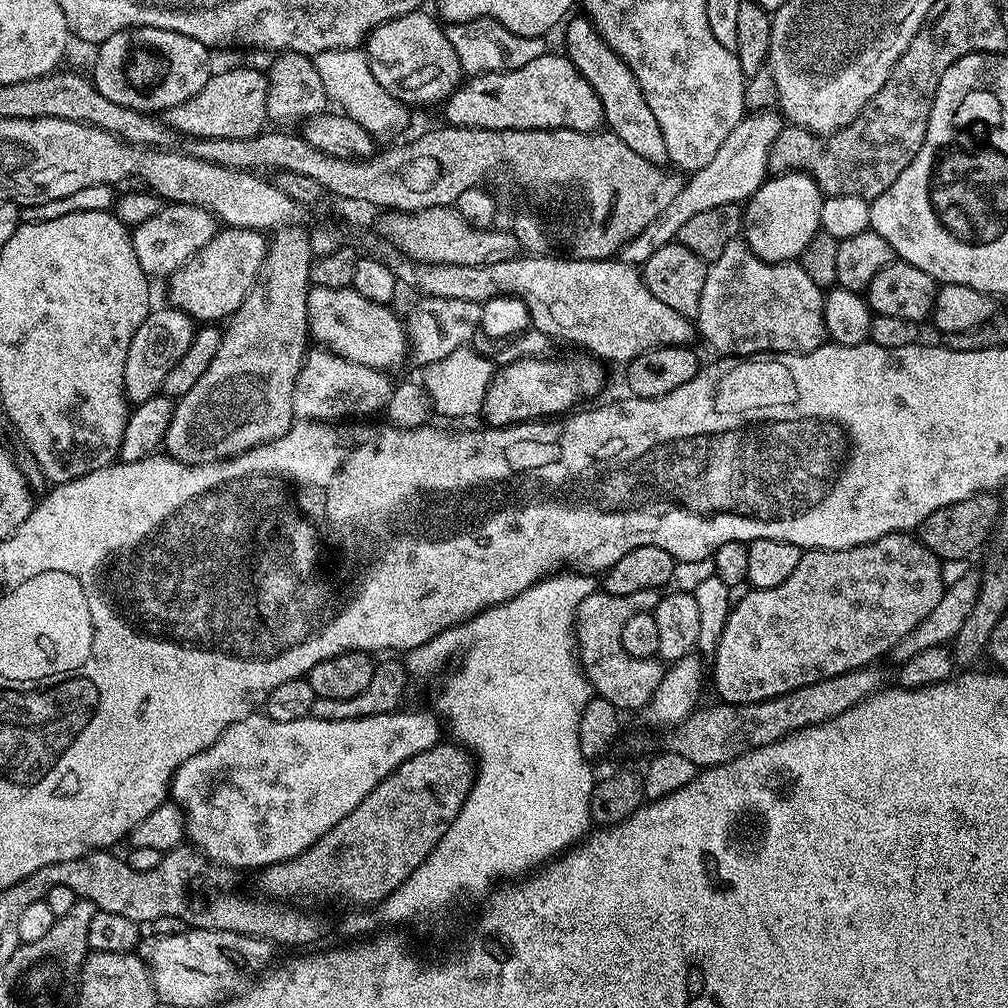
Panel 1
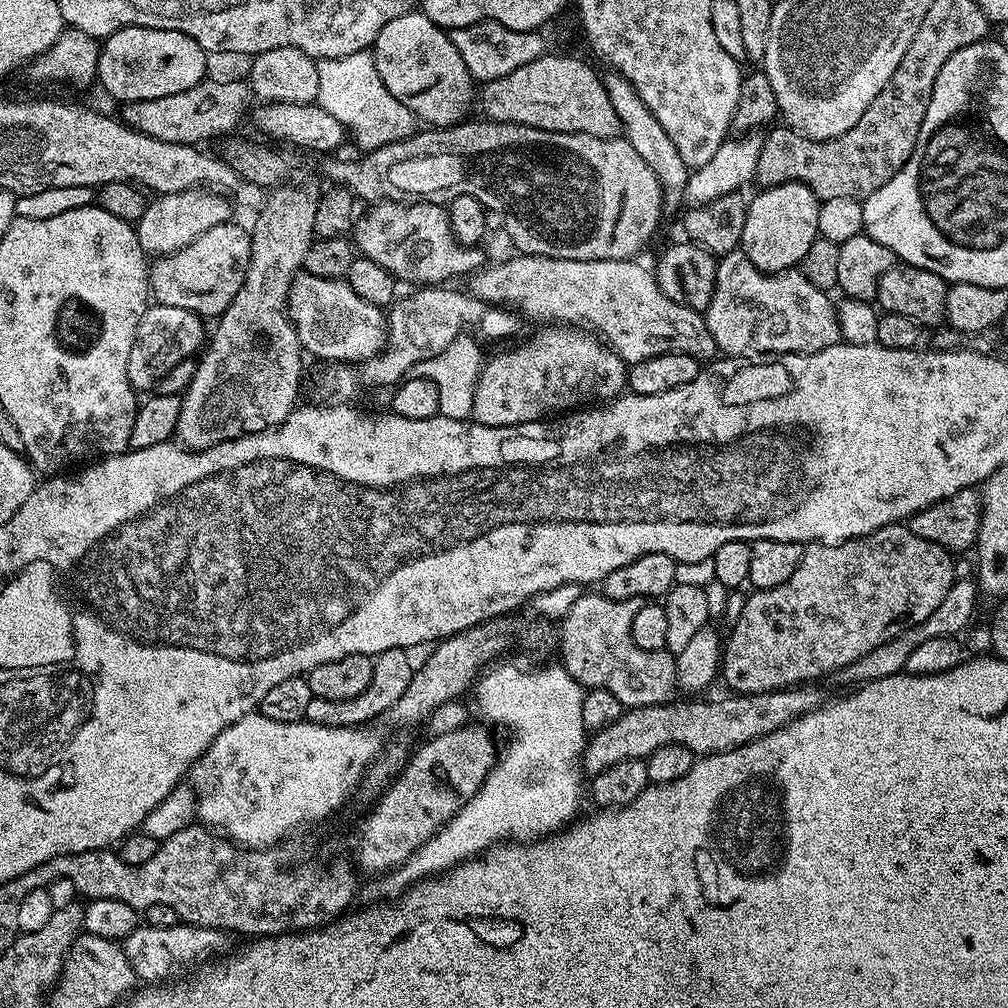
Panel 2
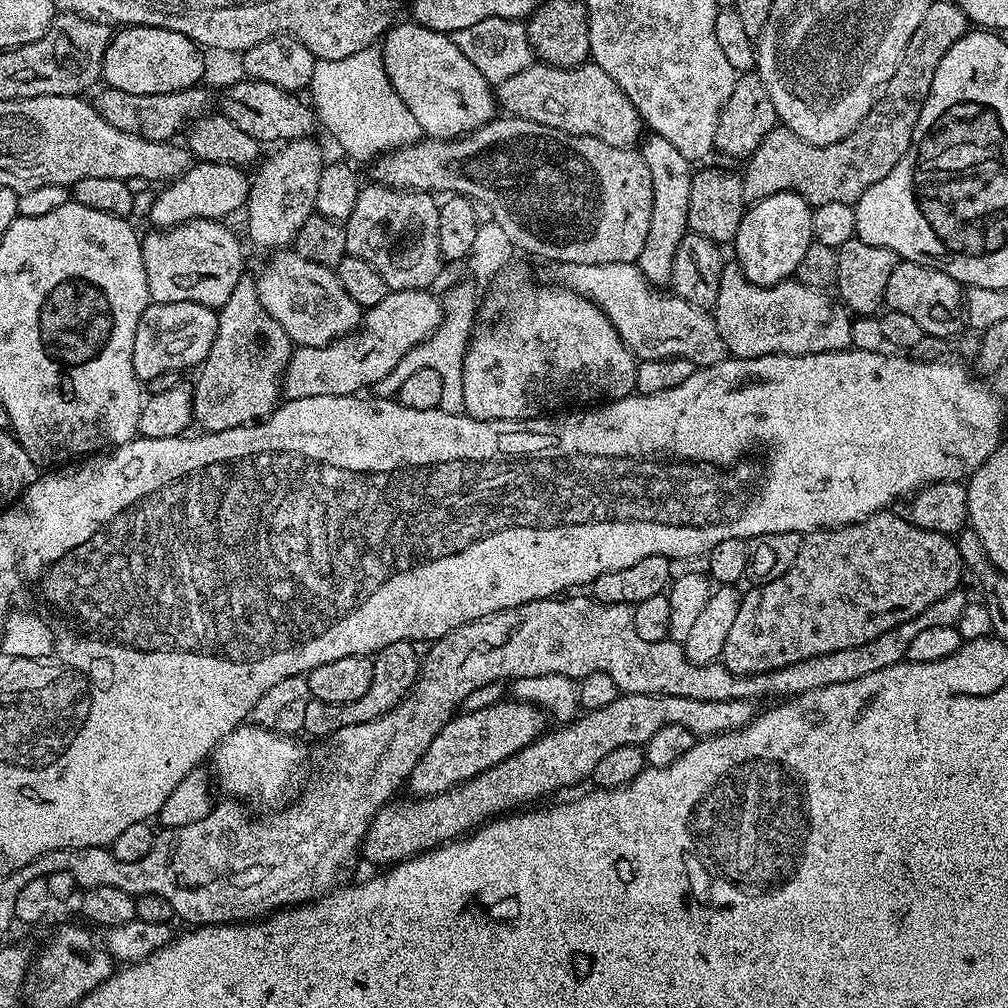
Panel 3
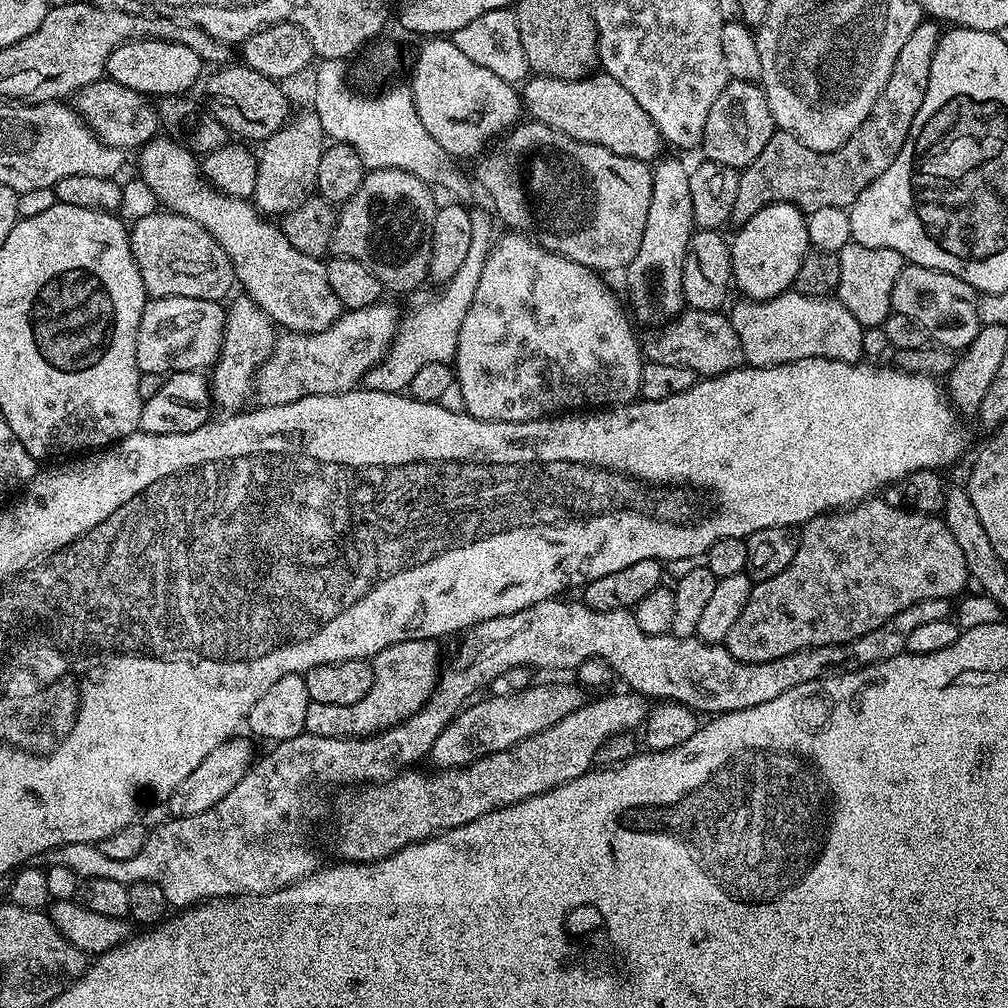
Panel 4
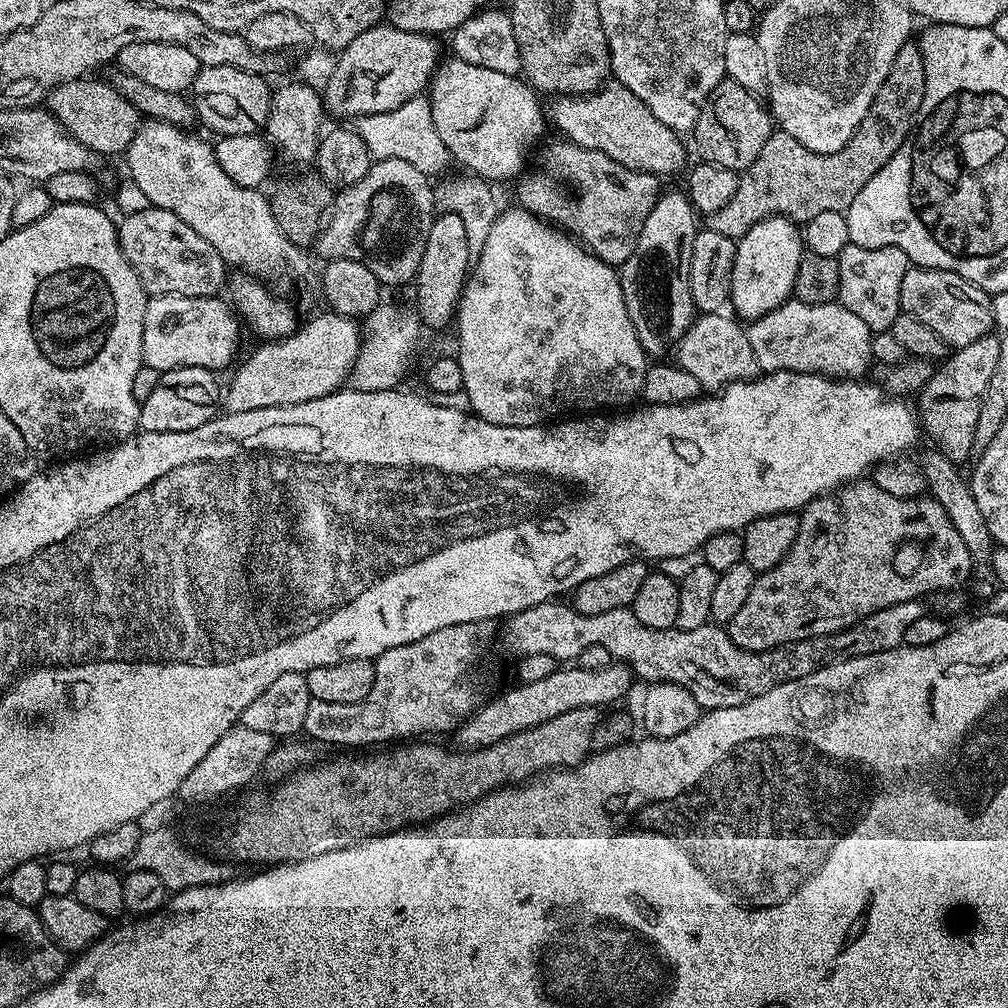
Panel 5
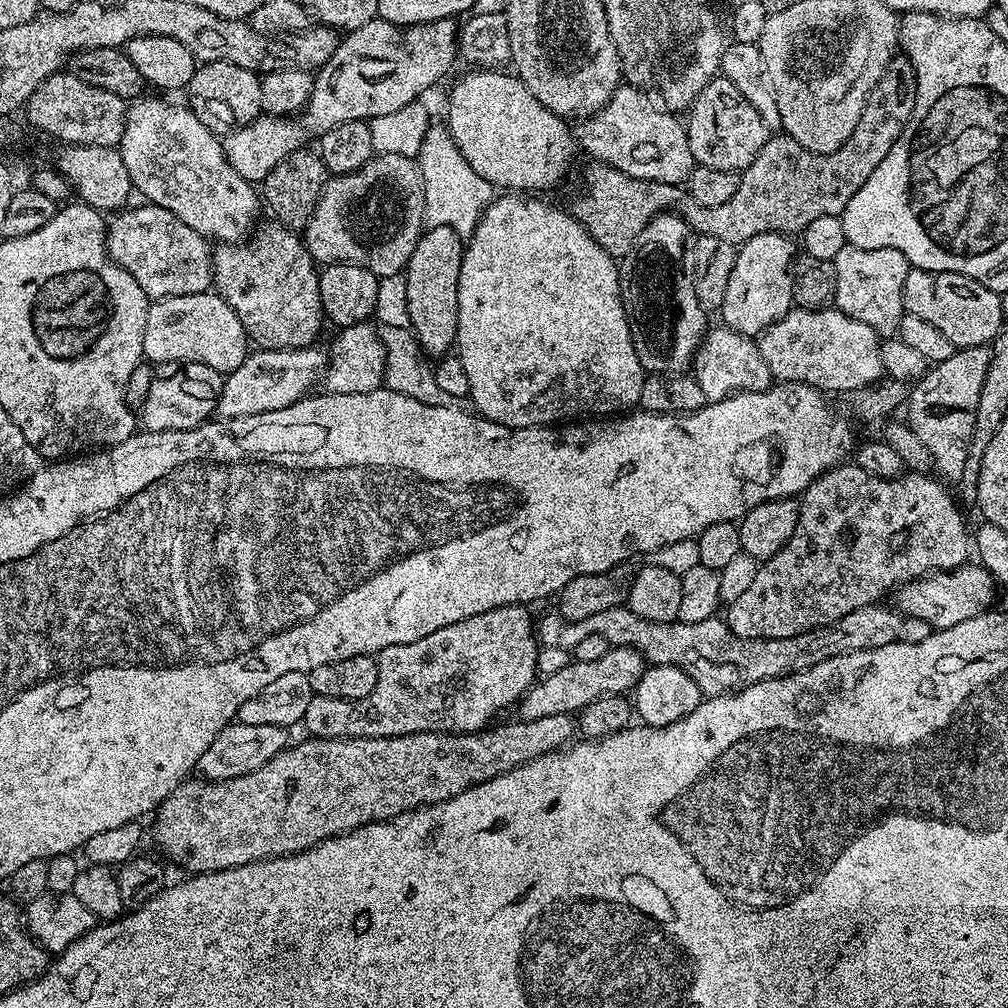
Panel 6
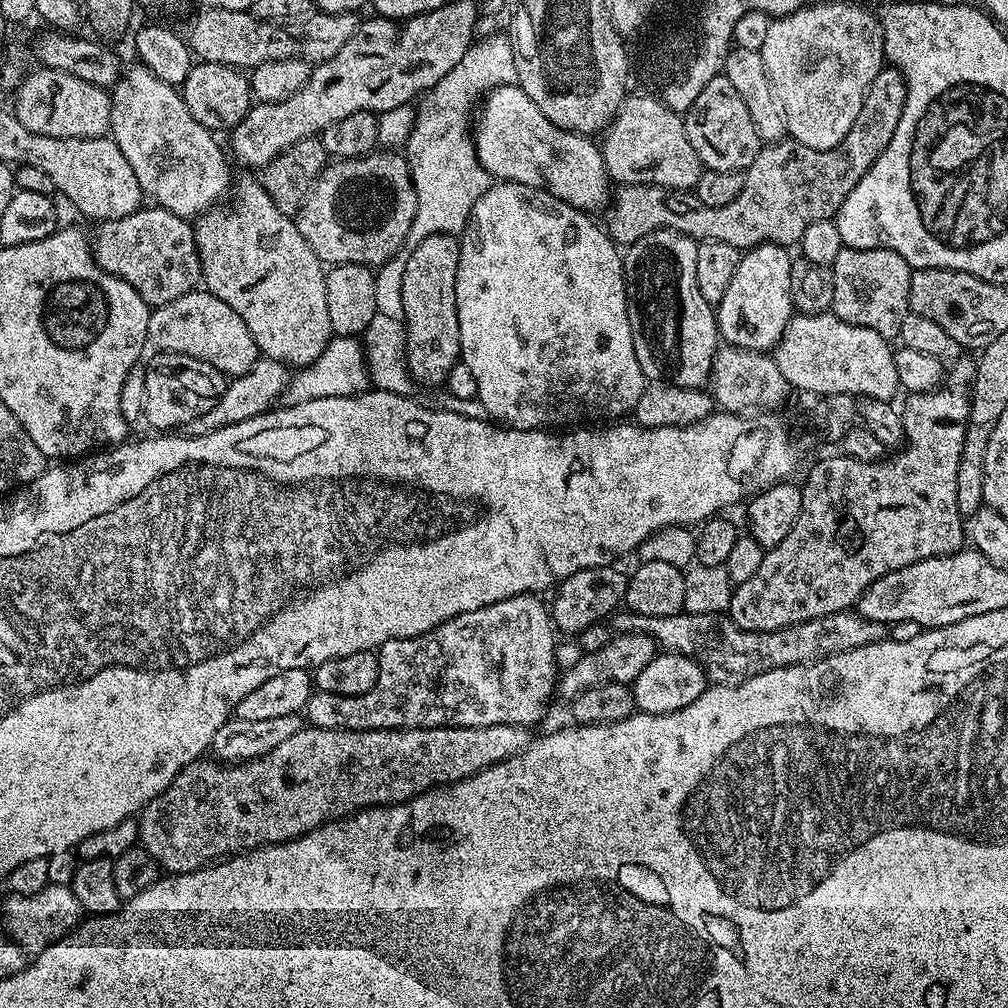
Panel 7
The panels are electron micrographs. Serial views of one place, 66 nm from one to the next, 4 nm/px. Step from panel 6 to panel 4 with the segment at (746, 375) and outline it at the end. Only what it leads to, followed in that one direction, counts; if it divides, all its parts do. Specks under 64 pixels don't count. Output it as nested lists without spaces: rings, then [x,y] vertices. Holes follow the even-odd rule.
[[[681,311],[680,315],[657,327],[642,352],[651,362],[662,362],[670,366],[686,366],[694,370],[697,377],[707,378],[741,367],[744,355],[740,349],[738,336],[734,334],[727,315],[720,312]]]

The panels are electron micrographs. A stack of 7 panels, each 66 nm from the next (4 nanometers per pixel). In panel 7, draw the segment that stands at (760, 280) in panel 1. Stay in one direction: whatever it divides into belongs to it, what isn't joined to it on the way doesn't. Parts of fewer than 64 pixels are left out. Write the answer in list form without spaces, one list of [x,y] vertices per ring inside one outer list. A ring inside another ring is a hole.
[[[831,314],[793,315],[791,322],[786,326],[784,336],[776,343],[774,359],[778,370],[782,370],[782,378],[786,378],[789,389],[801,388],[804,392],[816,392],[817,397],[850,394],[857,398],[868,397],[891,401],[894,397],[892,395],[901,391],[896,369],[896,354],[890,341],[866,326],[854,326],[850,322],[842,322]]]

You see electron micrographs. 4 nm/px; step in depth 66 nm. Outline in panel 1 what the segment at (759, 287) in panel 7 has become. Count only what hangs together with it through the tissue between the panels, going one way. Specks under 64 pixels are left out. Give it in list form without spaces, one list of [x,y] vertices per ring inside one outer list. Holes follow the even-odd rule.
[[[786,172],[765,179],[762,187],[748,197],[742,212],[748,248],[768,264],[795,261],[802,250],[810,246],[810,238],[821,231],[824,197],[817,184],[804,172]]]

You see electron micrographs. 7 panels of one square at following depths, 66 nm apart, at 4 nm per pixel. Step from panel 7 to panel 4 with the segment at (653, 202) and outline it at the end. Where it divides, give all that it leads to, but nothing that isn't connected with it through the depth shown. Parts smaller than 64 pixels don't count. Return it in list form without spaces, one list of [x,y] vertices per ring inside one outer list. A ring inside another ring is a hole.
[[[535,122],[517,123],[515,126],[503,133],[479,157],[480,165],[474,169],[474,175],[483,185],[490,190],[490,198],[492,199],[492,207],[495,215],[505,224],[505,229],[515,230],[528,237],[534,243],[540,245],[541,248],[552,252],[556,256],[565,256],[567,260],[578,262],[582,266],[591,268],[597,274],[605,274],[604,272],[616,272],[627,269],[629,262],[634,258],[634,254],[638,254],[638,245],[642,243],[642,230],[644,229],[644,219],[650,210],[650,198],[652,197],[652,168],[645,161],[635,160],[634,158],[626,158],[614,154],[610,150],[606,150],[597,144],[579,144],[574,138],[570,138],[561,132],[555,132],[550,126],[538,124]]]

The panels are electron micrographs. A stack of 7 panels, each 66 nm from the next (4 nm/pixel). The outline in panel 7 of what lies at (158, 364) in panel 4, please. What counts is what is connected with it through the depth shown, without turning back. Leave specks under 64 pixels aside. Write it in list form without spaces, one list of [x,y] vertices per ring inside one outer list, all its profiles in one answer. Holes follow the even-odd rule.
[[[193,290],[182,298],[174,298],[174,302],[153,307],[148,317],[148,344],[160,352],[198,358],[214,366],[214,370],[218,370],[226,378],[246,374],[246,370],[250,370],[250,366],[254,366],[261,355],[254,338],[250,338],[250,330],[246,330],[246,322],[242,322],[242,318],[238,318],[238,314],[234,314],[234,310],[230,310],[230,306],[222,302],[222,298],[207,290]]]

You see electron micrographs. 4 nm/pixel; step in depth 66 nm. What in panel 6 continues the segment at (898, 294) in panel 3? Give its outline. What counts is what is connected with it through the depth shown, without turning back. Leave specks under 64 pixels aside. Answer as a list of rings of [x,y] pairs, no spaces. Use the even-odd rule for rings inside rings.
[[[909,267],[906,283],[902,286],[902,302],[905,313],[914,318],[923,318],[930,326],[938,326],[955,348],[988,346],[1000,335],[1006,318],[1002,314],[1001,293],[953,272],[927,272]]]

